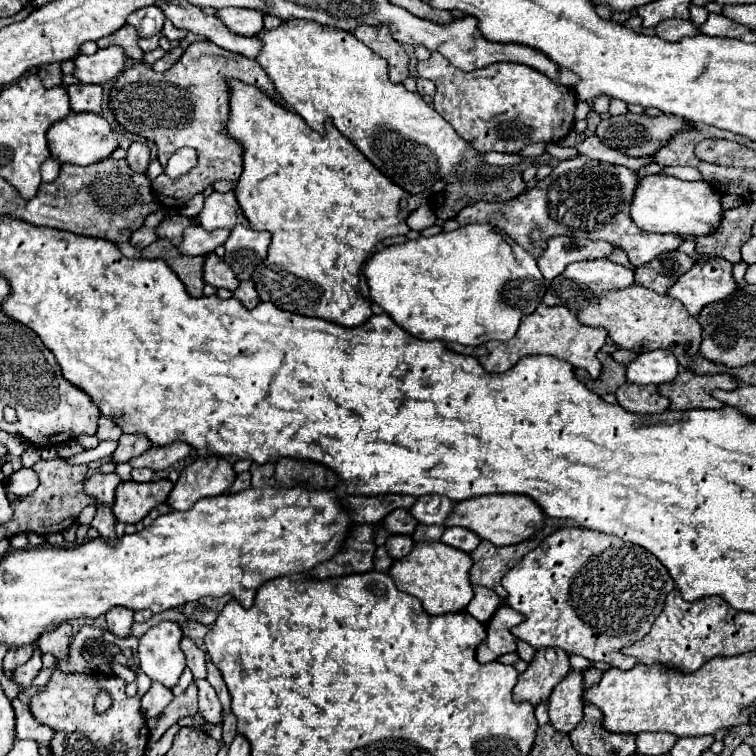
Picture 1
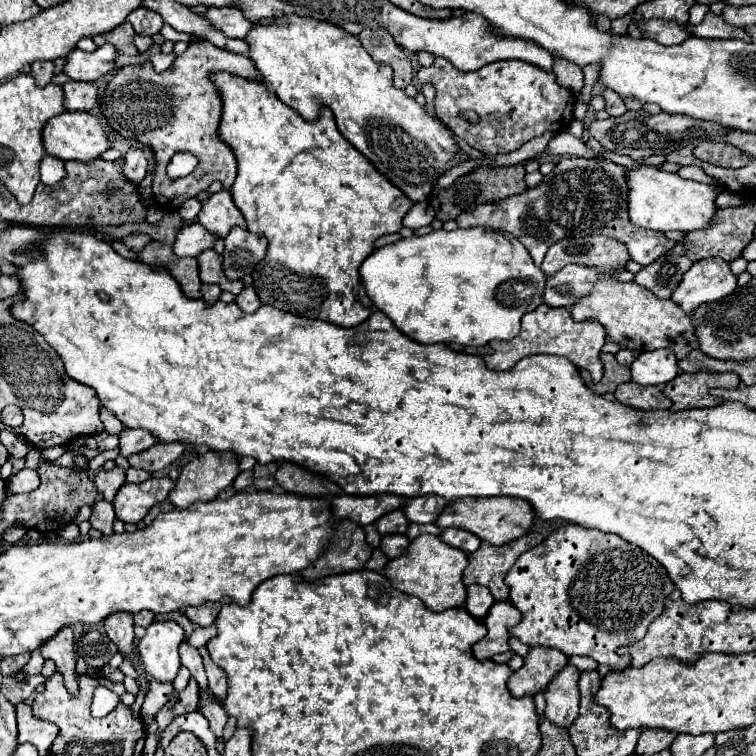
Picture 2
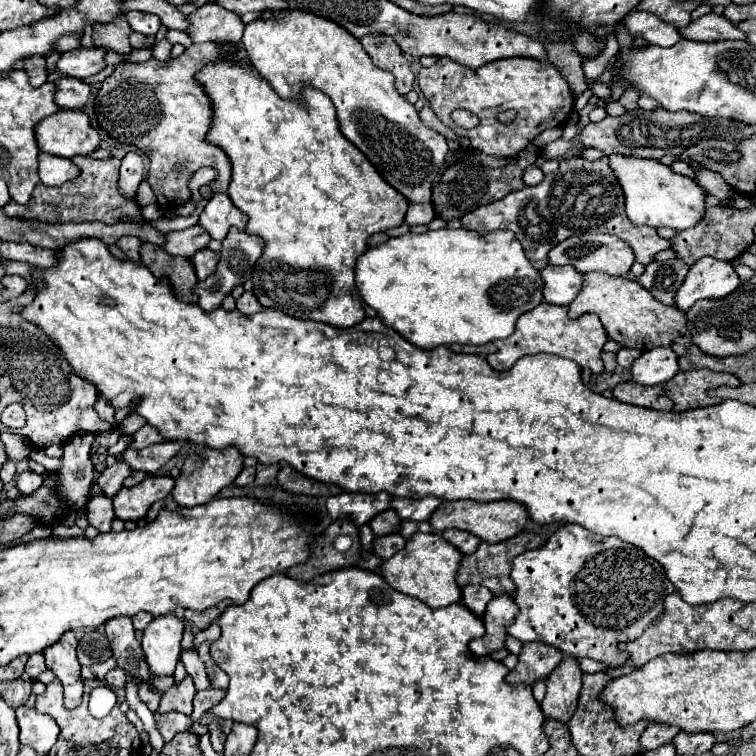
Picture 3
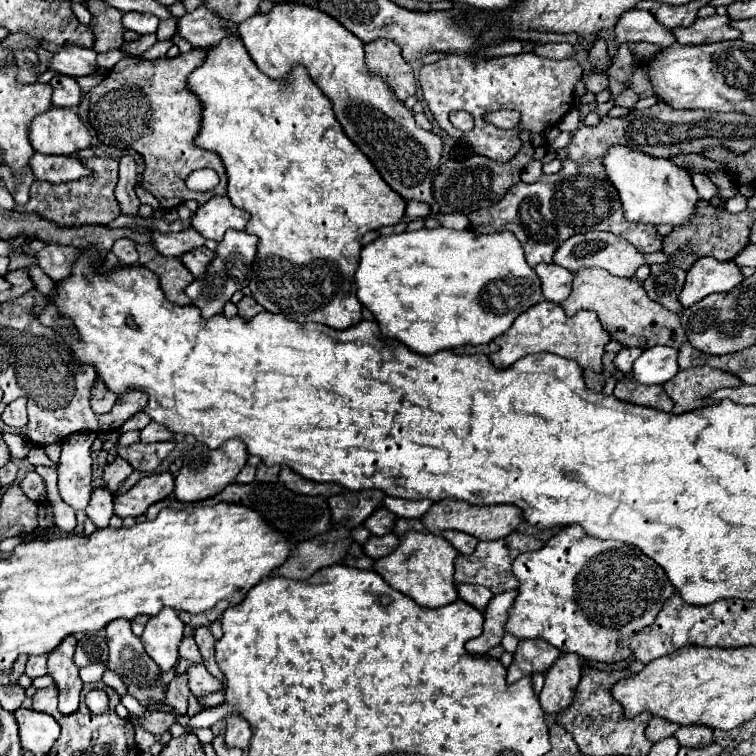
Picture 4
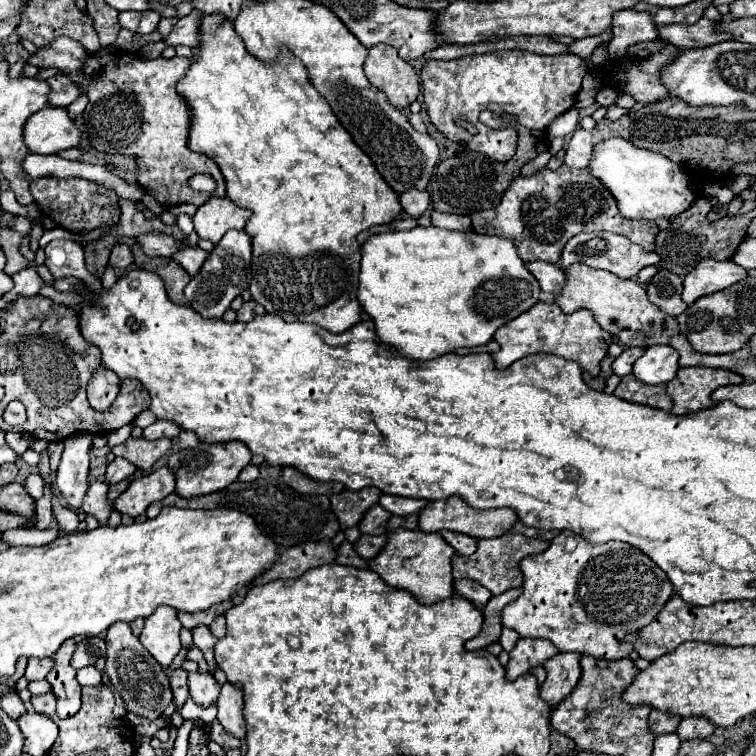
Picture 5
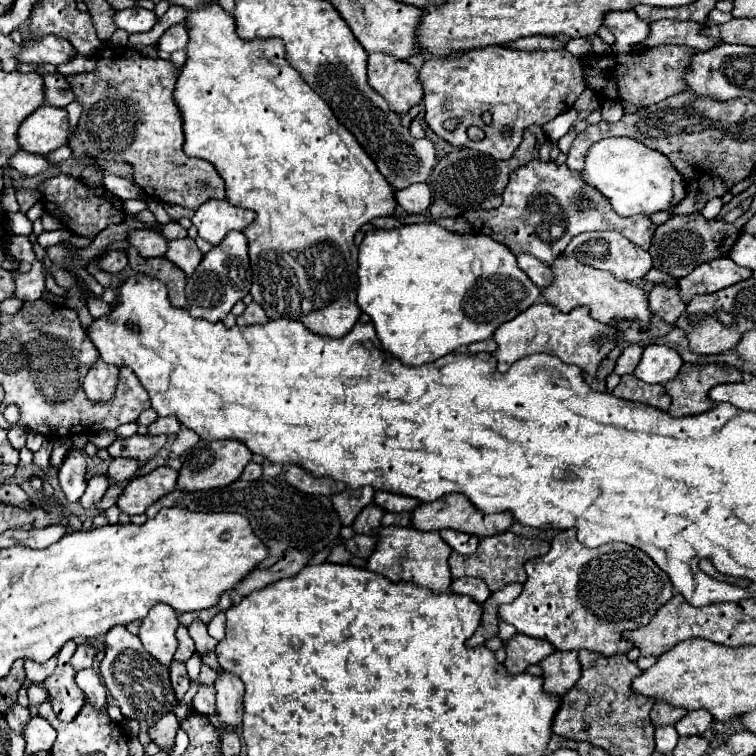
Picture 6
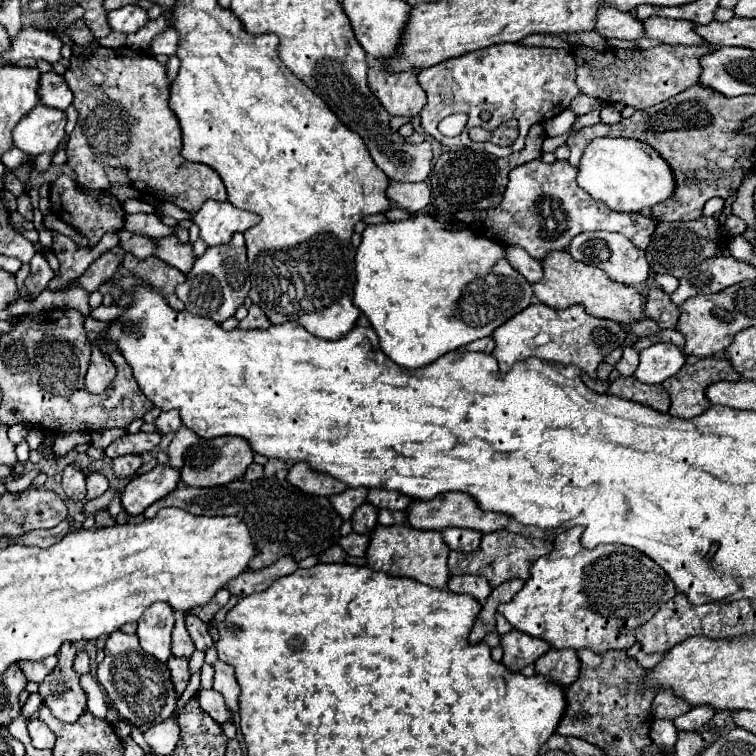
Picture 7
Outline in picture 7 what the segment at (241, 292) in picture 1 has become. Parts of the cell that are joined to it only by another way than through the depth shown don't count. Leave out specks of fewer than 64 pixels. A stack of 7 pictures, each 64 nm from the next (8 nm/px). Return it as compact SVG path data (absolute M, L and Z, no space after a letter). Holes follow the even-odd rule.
M252 304L248 308L248 316L244 320L240 320L240 324L238 324L238 328L244 328L244 330L248 330L248 328L268 328L268 326L270 326L270 320L266 318L266 314L256 304Z

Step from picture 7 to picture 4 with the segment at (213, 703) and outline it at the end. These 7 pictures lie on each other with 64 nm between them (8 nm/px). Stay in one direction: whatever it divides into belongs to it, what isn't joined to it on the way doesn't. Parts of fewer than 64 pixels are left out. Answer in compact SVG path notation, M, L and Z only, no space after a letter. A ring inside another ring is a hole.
M202 662L190 664L190 668L186 670L186 674L190 678L190 690L192 690L194 696L202 696L202 694L216 692L216 690L222 688L222 684L208 674L208 670L204 668Z

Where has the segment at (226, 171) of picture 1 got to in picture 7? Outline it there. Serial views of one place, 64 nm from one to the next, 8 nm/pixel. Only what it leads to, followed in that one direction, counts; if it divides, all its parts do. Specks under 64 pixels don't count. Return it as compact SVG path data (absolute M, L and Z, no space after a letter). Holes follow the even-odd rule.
M100 44L92 48L80 50L78 46L72 48L74 58L72 66L64 74L66 84L70 90L74 90L74 106L80 114L78 124L74 128L74 134L68 136L66 152L68 152L68 164L78 174L78 184L82 188L90 190L102 190L106 188L106 166L122 166L126 168L132 186L142 192L144 196L150 196L158 202L172 202L180 206L182 210L194 214L200 210L200 206L206 200L226 200L226 188L220 180L220 176L206 164L192 162L188 164L180 150L182 150L182 132L178 126L178 118L172 112L168 100L170 100L170 80L166 74L166 68L148 54L134 52L130 48L104 48Z

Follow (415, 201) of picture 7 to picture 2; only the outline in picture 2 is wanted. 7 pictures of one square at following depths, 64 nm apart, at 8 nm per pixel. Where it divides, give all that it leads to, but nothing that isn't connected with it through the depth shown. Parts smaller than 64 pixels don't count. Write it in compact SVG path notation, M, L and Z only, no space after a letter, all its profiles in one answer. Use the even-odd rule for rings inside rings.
M418 202L412 206L412 210L406 214L404 224L412 230L418 230L422 226L430 226L430 222L434 220L434 212L432 206L428 202Z

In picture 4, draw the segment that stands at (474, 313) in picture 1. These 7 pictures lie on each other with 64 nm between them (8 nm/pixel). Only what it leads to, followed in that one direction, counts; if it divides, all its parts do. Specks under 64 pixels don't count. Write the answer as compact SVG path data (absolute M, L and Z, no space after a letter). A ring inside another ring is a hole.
M422 228L416 232L382 236L362 250L356 286L358 300L374 314L380 330L424 356L466 344L488 344L506 334L522 312L544 300L540 278L526 264L522 244L512 232L474 234L472 230Z

